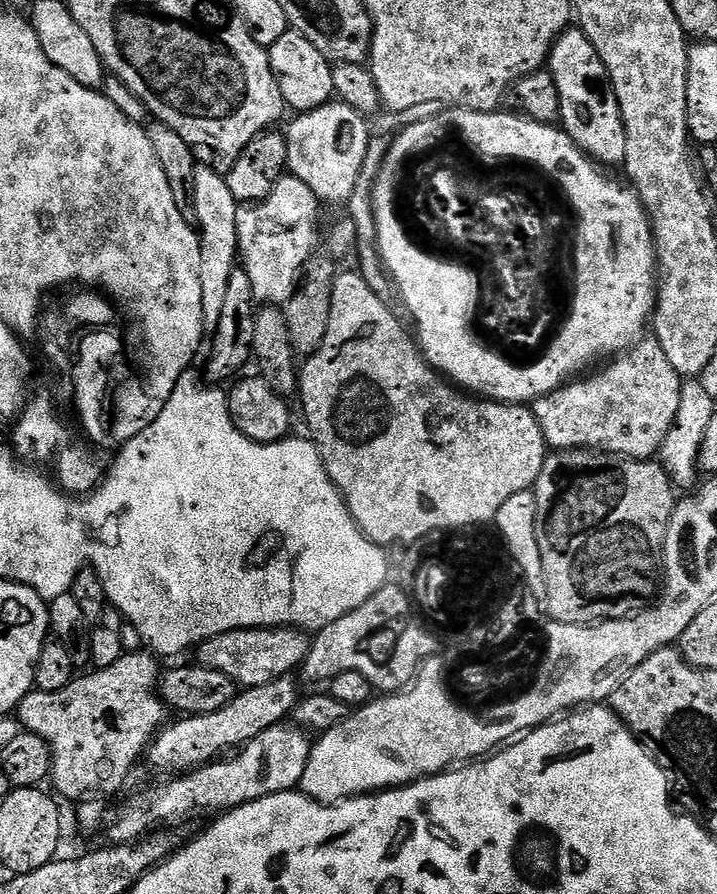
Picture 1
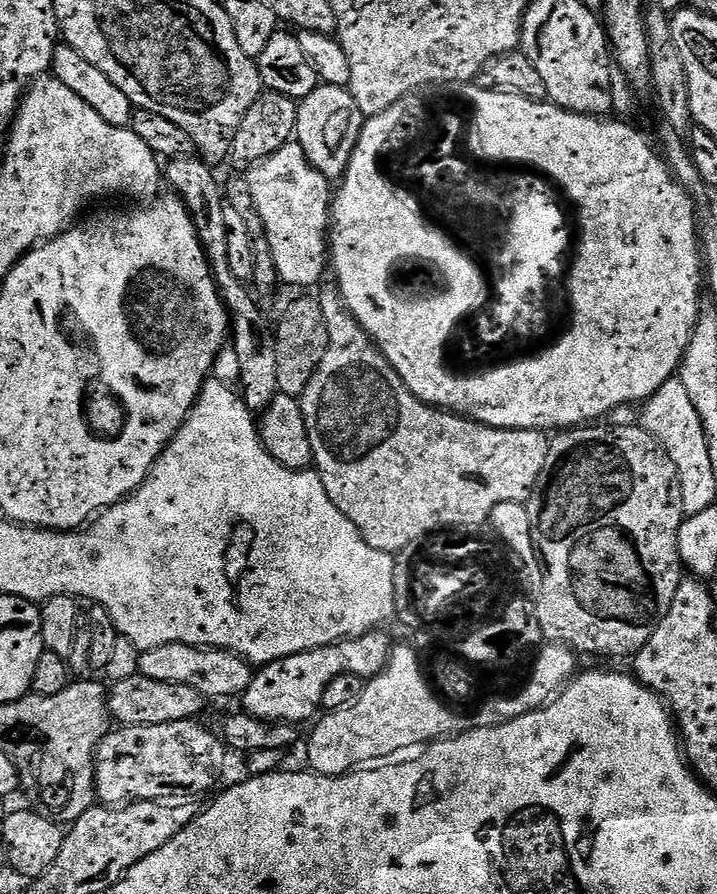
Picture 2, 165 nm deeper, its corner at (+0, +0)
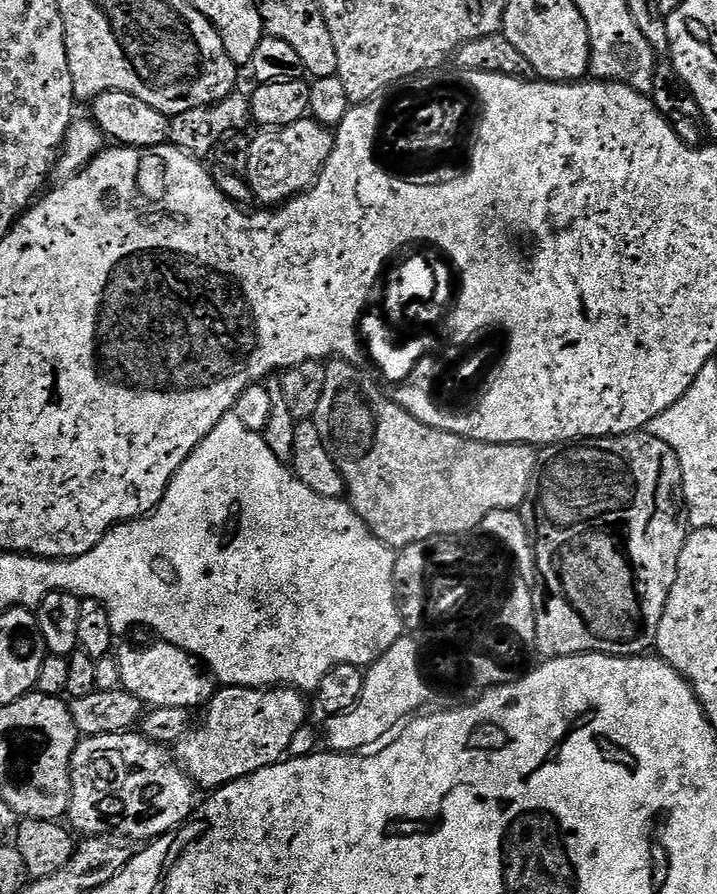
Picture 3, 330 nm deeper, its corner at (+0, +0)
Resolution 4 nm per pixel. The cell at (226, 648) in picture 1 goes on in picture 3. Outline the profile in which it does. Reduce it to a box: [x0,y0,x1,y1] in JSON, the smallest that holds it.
[115,642,214,710]

